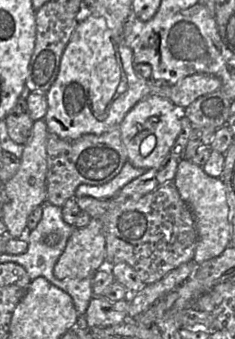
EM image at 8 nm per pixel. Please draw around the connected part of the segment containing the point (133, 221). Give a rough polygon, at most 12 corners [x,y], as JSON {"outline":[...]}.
{"outline":[[173,181],[138,200],[76,198],[107,261],[146,285],[193,260],[195,220]]}

